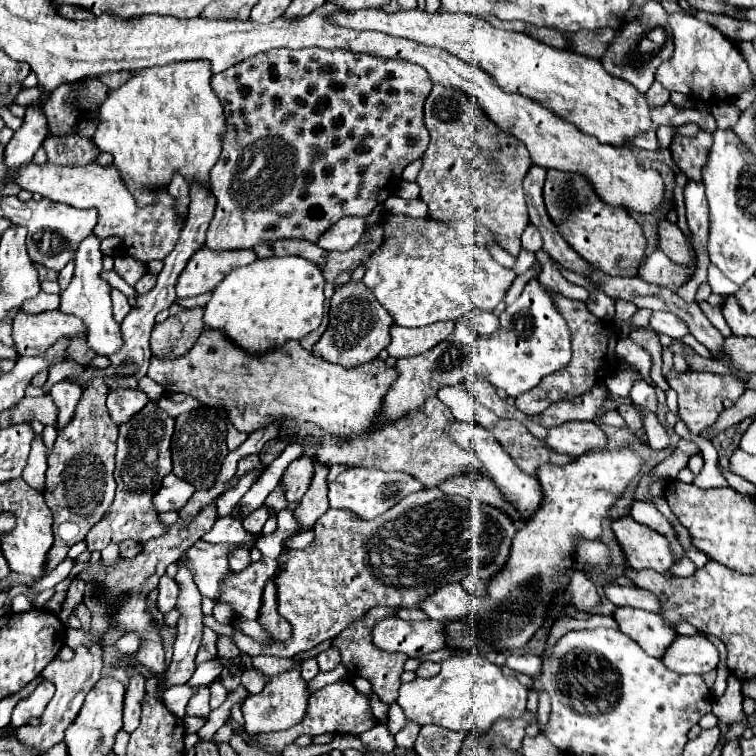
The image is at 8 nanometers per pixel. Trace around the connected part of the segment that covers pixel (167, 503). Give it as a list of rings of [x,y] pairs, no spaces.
[[[169,473],[161,483],[161,489],[155,493],[153,507],[159,513],[163,513],[163,511],[181,511],[183,503],[187,503],[187,499],[193,495],[193,491],[195,491],[193,485],[189,485],[187,481],[175,477],[173,473]]]

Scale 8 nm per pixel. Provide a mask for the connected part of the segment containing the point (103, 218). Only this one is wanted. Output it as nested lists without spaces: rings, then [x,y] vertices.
[[[29,163],[21,167],[17,177],[13,179],[21,189],[31,193],[39,193],[51,201],[61,201],[79,209],[95,207],[99,211],[99,223],[93,233],[103,241],[107,237],[121,239],[121,247],[127,255],[141,263],[149,263],[153,259],[165,259],[179,239],[179,231],[183,229],[185,217],[175,207],[175,197],[163,191],[159,199],[147,207],[139,207],[135,203],[135,195],[131,195],[127,183],[115,171],[113,165],[101,167],[97,163],[89,163],[83,167],[63,167],[63,165],[35,165]]]

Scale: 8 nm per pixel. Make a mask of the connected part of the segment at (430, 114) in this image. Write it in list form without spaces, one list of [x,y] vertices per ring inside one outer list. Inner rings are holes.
[[[433,85],[431,95],[425,101],[425,125],[431,133],[431,143],[423,155],[423,167],[417,175],[417,183],[421,187],[419,197],[429,205],[429,215],[443,221],[473,217],[497,235],[497,243],[505,251],[517,257],[521,251],[523,229],[529,225],[529,213],[521,185],[533,165],[527,147],[515,137],[503,133],[489,117],[485,117],[481,105],[473,97],[449,91],[441,85]]]

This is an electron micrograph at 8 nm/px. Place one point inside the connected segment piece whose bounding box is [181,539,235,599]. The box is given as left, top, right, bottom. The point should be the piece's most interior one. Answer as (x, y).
(208, 562)

